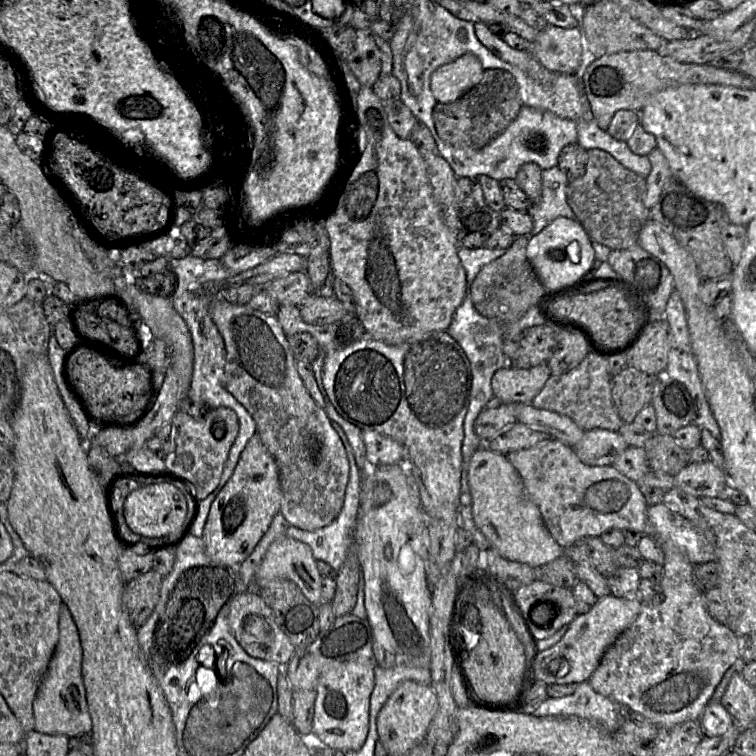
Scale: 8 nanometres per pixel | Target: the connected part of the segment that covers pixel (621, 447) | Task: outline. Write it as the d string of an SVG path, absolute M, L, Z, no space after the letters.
M592 429L585 431L581 440L572 447L582 463L588 466L610 466L626 448L628 444L623 437L614 431Z

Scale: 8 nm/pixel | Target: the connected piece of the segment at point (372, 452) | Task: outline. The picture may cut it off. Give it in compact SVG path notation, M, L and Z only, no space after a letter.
M363 430L366 457L371 466L406 464L407 454L401 443L376 431Z

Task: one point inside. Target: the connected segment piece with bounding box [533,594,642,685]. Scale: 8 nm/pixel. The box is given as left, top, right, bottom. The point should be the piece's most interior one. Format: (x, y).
(573, 659)

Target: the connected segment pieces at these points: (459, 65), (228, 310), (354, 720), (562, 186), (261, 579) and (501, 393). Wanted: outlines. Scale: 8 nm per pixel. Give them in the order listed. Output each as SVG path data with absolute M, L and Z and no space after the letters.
M472 53L437 68L431 75L430 89L437 103L451 103L479 83L484 69Z
M216 295L210 304L210 315L225 342L224 386L254 418L257 433L277 463L283 493L281 513L290 525L302 530L315 531L329 525L338 517L343 507L349 478L349 461L325 409L317 404L305 387L286 335L310 333L324 350L325 358L328 352L342 349L362 339L373 338L369 337L353 311L337 322L314 325L303 320L298 305L280 305L275 316L252 309L247 304L232 304L221 295Z
M357 658L323 671L314 688L316 698L312 732L325 746L344 753L359 750L369 730L370 696L374 688L374 660Z
M554 166L552 168L542 170L541 177L541 197L537 202L532 202L531 207L528 210L528 213L530 214L533 221L533 229L529 235L521 236L532 237L540 233L545 227L547 227L552 221L554 221L558 217L565 217L574 221L578 221L571 207L567 203L566 188L569 182L566 175L560 170L558 166Z
M287 535L280 537L271 544L255 575L255 581L260 587L274 579L291 580L297 584L309 601L317 605L323 602L322 578L311 547Z
M547 363L528 369L507 365L494 373L491 386L494 396L504 404L531 403L550 376Z

